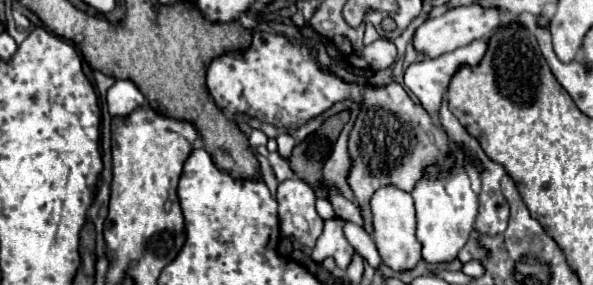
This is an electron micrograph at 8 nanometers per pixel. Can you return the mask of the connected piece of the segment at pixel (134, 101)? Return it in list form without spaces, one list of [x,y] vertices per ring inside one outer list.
[[[116,80],[108,90],[108,110],[112,116],[126,116],[144,104],[144,96],[132,80]]]

